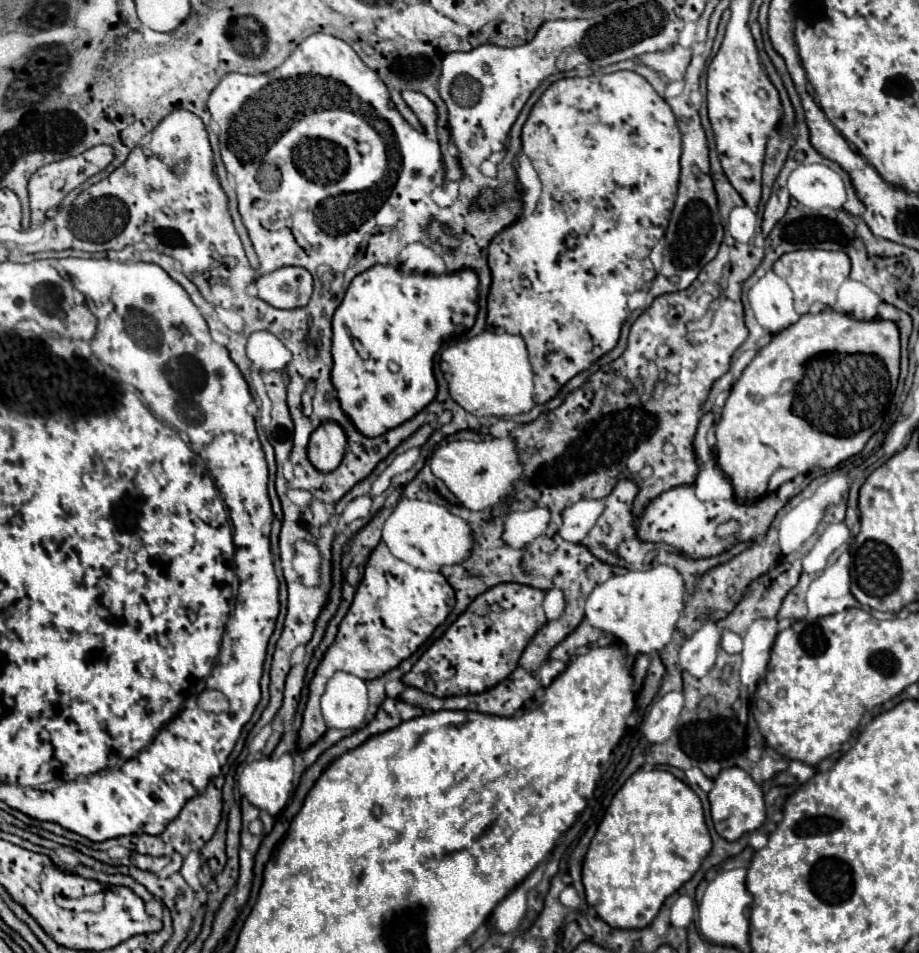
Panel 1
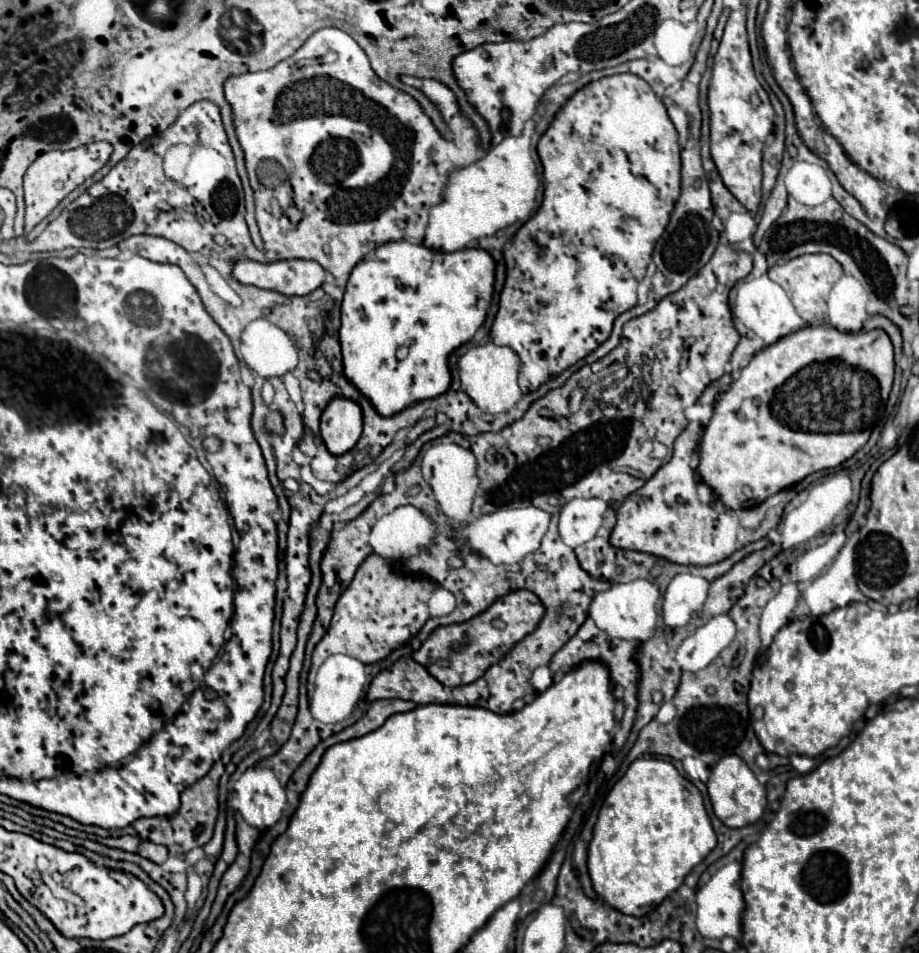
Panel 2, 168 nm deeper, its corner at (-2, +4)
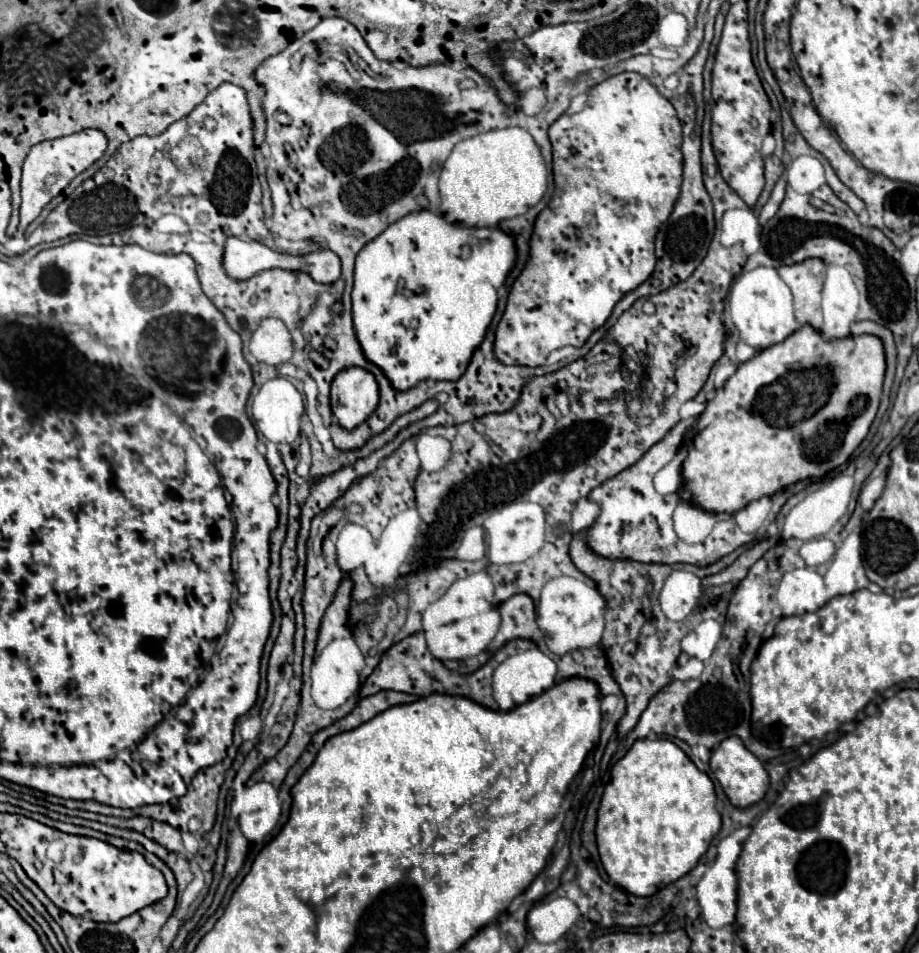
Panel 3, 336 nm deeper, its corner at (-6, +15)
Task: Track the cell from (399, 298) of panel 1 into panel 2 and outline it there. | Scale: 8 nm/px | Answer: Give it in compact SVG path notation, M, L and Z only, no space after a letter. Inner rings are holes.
M408 240L386 242L370 258L354 266L342 300L340 344L344 374L372 400L382 416L392 416L414 402L436 398L450 388L448 358L458 346L470 342L474 332L484 324L494 294L494 272L496 262L486 250L464 248L442 252Z

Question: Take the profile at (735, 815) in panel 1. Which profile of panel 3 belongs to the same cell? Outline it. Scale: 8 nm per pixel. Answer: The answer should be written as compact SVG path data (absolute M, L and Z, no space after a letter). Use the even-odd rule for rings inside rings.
M728 737L724 739L714 751L712 751L712 759L710 759L710 769L714 773L714 777L720 781L726 797L730 799L730 803L738 809L746 809L754 803L758 803L766 791L768 791L768 773L762 767L762 763L744 747L744 743L738 737Z

